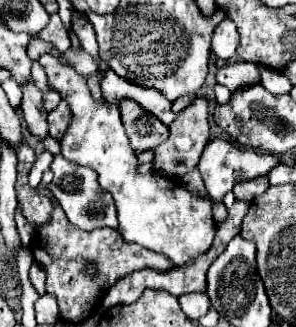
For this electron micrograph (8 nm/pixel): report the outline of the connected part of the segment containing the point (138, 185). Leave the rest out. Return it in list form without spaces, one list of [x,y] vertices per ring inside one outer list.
[[[42,54],[38,62],[46,68],[48,84],[72,108],[72,124],[60,140],[62,156],[68,162],[92,168],[98,174],[100,186],[112,194],[118,210],[118,232],[126,242],[140,244],[148,250],[166,254],[174,265],[183,266],[206,252],[212,246],[216,224],[212,218],[210,198],[192,196],[180,182],[166,180],[162,176],[138,174],[136,154],[130,148],[130,140],[122,128],[118,116],[118,104],[106,104],[104,100],[92,100],[86,76],[66,66],[58,56]]]

